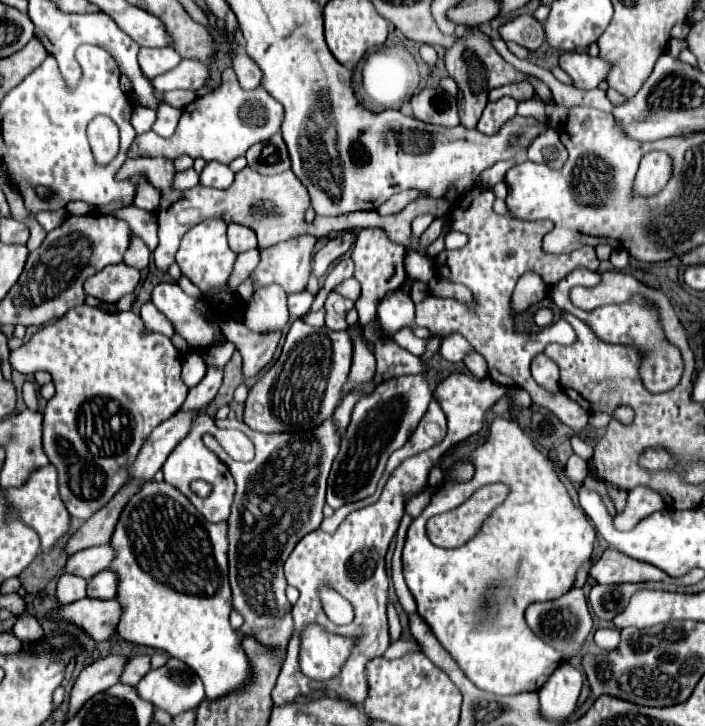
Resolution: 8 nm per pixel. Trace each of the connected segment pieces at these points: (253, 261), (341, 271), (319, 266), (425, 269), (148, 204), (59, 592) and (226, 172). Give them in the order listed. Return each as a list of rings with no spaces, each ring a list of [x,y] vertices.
[[[259,248],[255,250],[247,250],[247,252],[241,252],[237,256],[237,262],[235,262],[235,272],[231,276],[231,282],[229,282],[229,290],[235,292],[237,286],[255,270],[255,266],[259,264]]]
[[[343,256],[343,258],[335,264],[335,268],[329,272],[327,280],[325,280],[315,297],[315,304],[312,304],[313,308],[311,308],[311,310],[323,308],[329,292],[331,292],[339,282],[343,282],[343,280],[347,280],[347,278],[353,276],[353,268],[355,268],[355,266],[353,266],[353,260],[351,260],[349,256]]]
[[[349,230],[349,232],[337,236],[337,238],[333,238],[333,240],[327,240],[327,242],[317,250],[317,254],[315,254],[315,258],[313,258],[313,272],[315,272],[317,276],[325,274],[327,268],[353,246],[355,238],[357,238],[357,232],[355,232],[355,230]]]
[[[409,252],[405,256],[405,270],[407,270],[407,276],[411,280],[423,282],[423,284],[427,284],[433,278],[433,264],[431,264],[431,260],[421,256],[421,254],[417,254],[417,252]]]
[[[149,182],[137,186],[137,194],[135,194],[135,206],[137,208],[155,212],[159,208],[159,200],[161,200],[161,194]]]
[[[63,574],[57,582],[55,598],[57,598],[57,604],[61,604],[61,606],[85,598],[85,580],[79,578],[79,576]]]
[[[207,162],[203,172],[199,174],[199,184],[209,188],[229,188],[233,182],[233,172],[221,162]]]

